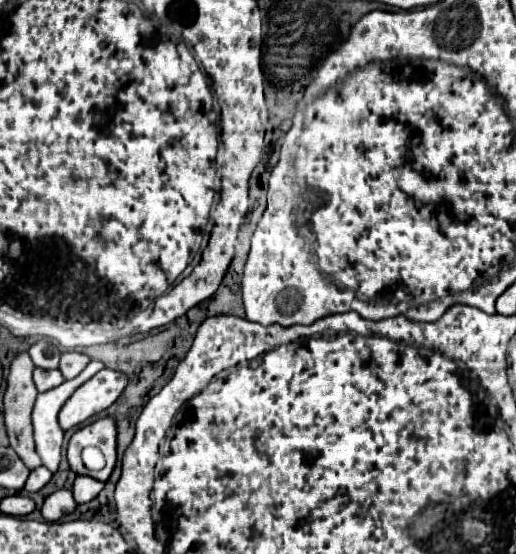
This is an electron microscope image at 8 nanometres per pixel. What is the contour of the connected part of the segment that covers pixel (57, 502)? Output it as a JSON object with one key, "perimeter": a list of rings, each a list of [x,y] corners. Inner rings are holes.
{"perimeter":[[[56,490],[54,494],[50,494],[50,496],[44,500],[44,504],[42,504],[42,508],[40,508],[40,514],[42,514],[42,518],[48,520],[48,522],[56,522],[56,520],[62,518],[64,514],[74,512],[74,508],[76,508],[76,502],[74,502],[74,498],[72,498],[72,492],[70,492],[70,490]]]}

